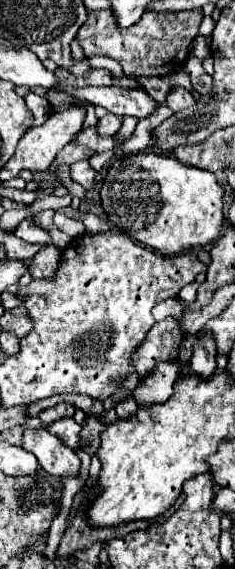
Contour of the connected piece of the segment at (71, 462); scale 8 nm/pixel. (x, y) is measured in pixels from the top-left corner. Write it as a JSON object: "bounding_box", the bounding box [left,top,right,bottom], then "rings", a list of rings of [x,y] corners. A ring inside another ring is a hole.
{"bounding_box":[23,429,81,477],"rings":[[[47,429],[25,431],[23,449],[33,453],[39,465],[55,477],[79,477],[81,461],[73,449],[65,447],[61,439],[51,435]]]}

